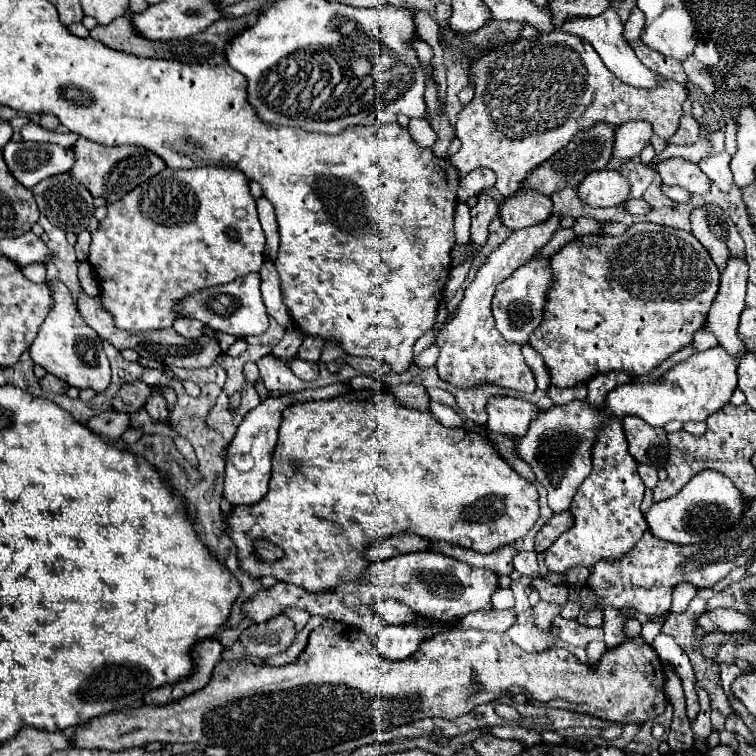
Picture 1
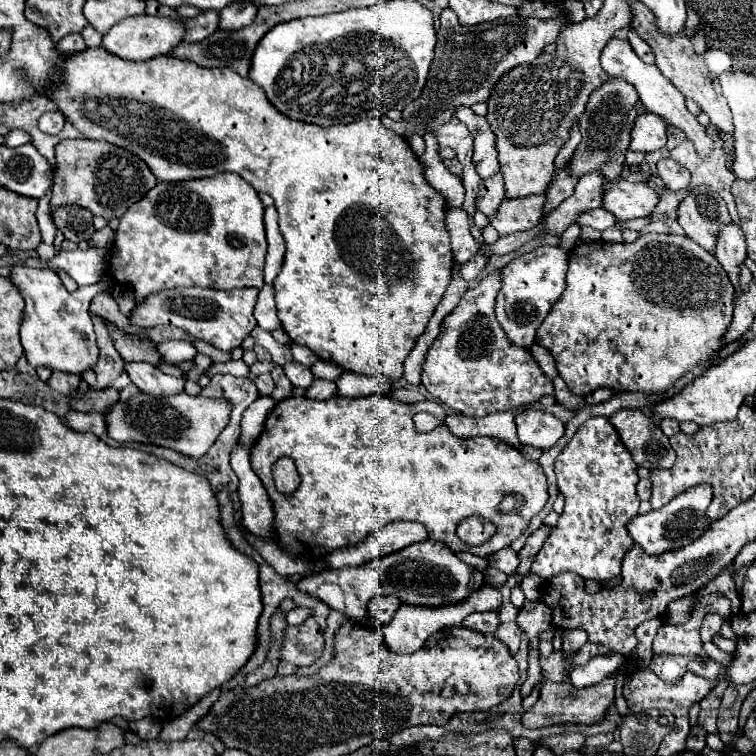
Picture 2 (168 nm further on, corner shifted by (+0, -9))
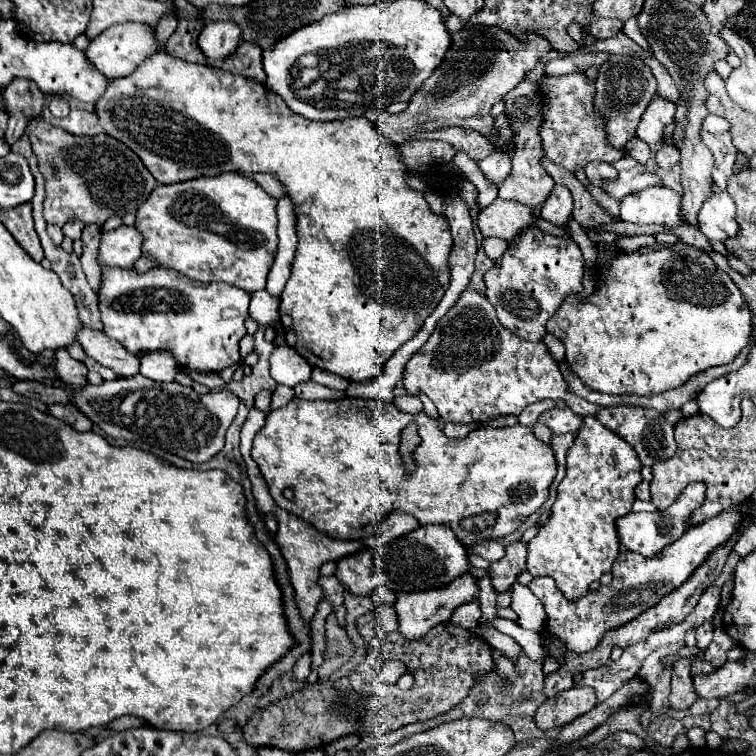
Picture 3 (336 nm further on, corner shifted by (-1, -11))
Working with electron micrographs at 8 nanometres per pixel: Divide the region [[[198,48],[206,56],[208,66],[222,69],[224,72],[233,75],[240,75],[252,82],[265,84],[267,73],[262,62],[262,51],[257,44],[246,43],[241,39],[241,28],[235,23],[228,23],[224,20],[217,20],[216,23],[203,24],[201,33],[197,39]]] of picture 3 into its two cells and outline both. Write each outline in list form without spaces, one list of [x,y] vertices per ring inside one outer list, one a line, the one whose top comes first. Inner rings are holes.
[[[224,20],[203,24],[197,39],[198,48],[213,61],[229,58],[241,43],[241,28]]]
[[[242,41],[237,51],[229,58],[215,61],[207,59],[206,63],[208,66],[222,69],[224,72],[243,76],[252,82],[265,84],[267,81],[267,73],[262,62],[262,51],[257,44]]]

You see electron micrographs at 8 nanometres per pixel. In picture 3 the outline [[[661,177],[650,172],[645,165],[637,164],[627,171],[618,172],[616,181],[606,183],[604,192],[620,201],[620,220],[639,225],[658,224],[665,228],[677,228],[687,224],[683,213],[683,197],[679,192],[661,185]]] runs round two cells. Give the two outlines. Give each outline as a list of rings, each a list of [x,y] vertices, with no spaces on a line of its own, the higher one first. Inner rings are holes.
[[[637,164],[634,168],[627,171],[618,172],[616,181],[606,183],[603,187],[604,192],[621,201],[629,194],[636,194],[640,190],[661,185],[661,177],[655,172],[650,172],[645,165]]]
[[[665,186],[650,187],[629,194],[620,201],[620,220],[639,225],[658,224],[677,228],[687,224],[683,213],[683,197]]]

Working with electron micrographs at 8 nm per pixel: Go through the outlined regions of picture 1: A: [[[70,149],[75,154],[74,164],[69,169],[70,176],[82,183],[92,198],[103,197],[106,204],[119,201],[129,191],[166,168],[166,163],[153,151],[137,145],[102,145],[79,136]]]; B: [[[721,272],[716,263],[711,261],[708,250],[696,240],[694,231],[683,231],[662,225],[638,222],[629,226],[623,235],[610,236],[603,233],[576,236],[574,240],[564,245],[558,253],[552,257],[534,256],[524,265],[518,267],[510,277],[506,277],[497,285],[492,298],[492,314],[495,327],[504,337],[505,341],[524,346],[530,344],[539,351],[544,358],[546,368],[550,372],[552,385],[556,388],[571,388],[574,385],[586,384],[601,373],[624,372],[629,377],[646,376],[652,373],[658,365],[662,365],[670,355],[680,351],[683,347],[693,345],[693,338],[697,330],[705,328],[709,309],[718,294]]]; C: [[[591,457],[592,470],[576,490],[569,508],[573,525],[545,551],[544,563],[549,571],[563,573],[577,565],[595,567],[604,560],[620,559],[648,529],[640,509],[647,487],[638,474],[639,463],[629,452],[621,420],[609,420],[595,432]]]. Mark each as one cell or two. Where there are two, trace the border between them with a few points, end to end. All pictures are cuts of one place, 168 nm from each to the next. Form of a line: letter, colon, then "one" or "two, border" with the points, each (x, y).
A: one
B: two, border (549, 258), (554, 281), (546, 296), (543, 317), (530, 334), (529, 343)
C: one

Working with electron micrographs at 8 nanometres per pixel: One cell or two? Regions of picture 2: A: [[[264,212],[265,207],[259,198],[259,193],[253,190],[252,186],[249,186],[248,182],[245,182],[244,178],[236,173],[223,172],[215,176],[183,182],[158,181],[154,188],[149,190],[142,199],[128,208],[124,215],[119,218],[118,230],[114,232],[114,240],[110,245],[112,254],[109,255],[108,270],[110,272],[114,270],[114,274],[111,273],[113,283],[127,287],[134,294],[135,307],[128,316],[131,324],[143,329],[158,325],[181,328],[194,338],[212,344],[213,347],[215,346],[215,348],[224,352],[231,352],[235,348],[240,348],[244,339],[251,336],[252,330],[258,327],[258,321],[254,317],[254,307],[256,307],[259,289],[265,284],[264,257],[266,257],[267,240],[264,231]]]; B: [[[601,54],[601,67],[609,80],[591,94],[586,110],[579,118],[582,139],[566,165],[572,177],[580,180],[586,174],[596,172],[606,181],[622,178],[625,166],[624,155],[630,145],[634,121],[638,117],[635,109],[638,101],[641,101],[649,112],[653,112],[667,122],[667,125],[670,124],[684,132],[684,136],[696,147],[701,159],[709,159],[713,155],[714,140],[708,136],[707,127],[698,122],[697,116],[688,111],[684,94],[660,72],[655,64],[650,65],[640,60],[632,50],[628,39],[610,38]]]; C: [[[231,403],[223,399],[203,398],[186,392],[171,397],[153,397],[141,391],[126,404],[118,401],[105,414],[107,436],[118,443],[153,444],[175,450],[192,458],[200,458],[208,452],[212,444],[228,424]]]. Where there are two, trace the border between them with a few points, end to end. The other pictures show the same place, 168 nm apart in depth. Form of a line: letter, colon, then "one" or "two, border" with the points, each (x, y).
A: two, border (258, 289), (253, 286), (229, 289), (178, 286), (161, 289), (142, 304), (135, 307)
B: two, border (609, 77), (620, 78), (630, 84), (639, 100)
C: one

